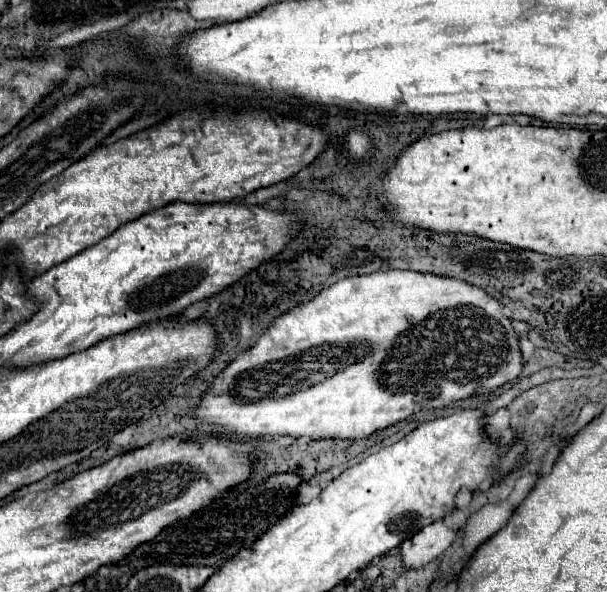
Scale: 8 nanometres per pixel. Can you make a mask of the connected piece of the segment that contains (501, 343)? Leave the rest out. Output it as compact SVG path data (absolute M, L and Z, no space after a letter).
M383 270L373 272L365 276L353 276L349 280L341 280L341 284L333 284L333 288L327 288L315 300L309 300L305 304L299 304L297 308L291 308L285 312L285 316L279 316L271 328L257 340L257 344L243 354L239 354L213 382L211 390L203 396L201 406L197 408L197 418L211 422L217 430L217 434L223 434L227 438L249 438L249 436L307 436L311 440L317 438L367 438L377 430L383 430L387 426L393 426L397 422L407 420L411 414L419 410L429 408L443 408L449 406L455 400L469 398L483 390L495 390L503 386L509 380L515 380L523 370L523 354L519 348L519 336L511 324L511 320L503 314L501 304L489 296L483 288L477 288L469 282L437 276L437 274L421 274L413 270Z

